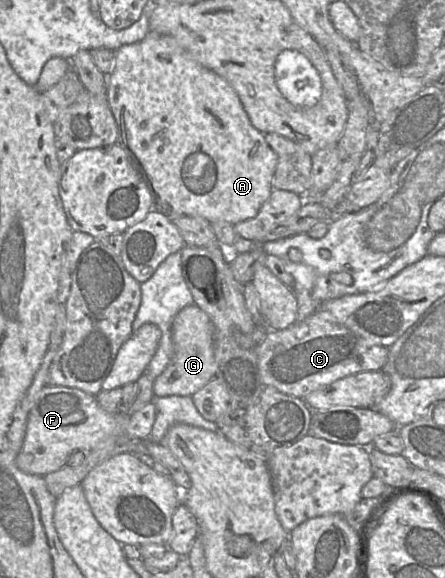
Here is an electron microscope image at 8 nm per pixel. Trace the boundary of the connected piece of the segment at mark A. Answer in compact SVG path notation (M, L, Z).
M150 33L144 40L124 45L116 50L114 68L107 76L106 97L119 128L118 144L125 148L132 159L132 164L143 174L154 201L153 210L169 218L193 216L205 218L211 223L225 221L236 225L241 221L254 218L274 190L272 180L278 157L267 144L265 134L251 124L239 96L231 85L223 77L194 60L173 38Z

